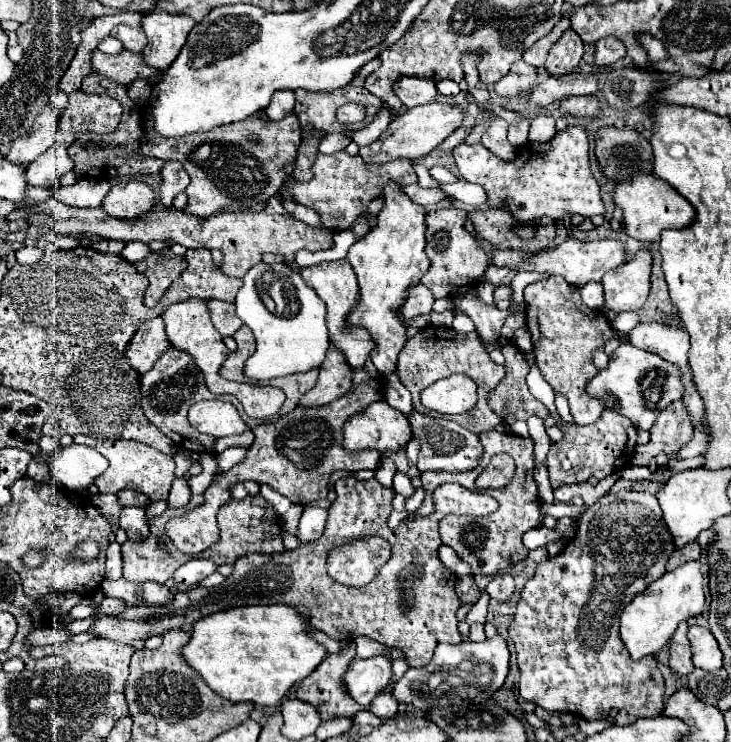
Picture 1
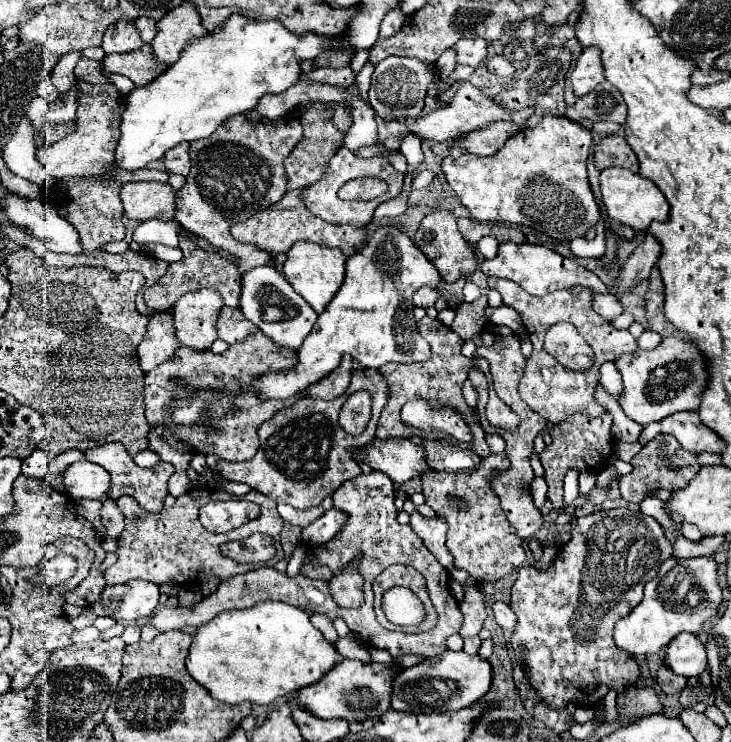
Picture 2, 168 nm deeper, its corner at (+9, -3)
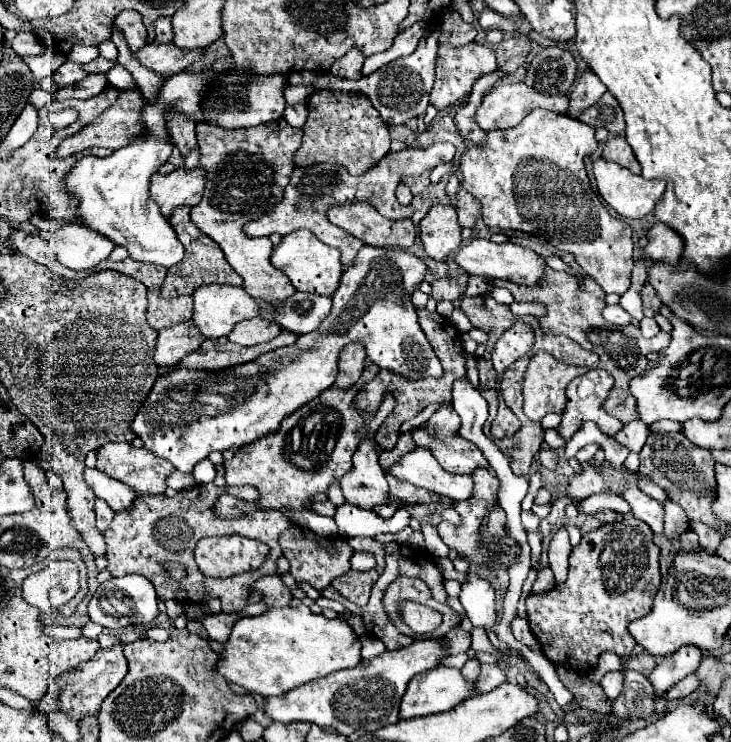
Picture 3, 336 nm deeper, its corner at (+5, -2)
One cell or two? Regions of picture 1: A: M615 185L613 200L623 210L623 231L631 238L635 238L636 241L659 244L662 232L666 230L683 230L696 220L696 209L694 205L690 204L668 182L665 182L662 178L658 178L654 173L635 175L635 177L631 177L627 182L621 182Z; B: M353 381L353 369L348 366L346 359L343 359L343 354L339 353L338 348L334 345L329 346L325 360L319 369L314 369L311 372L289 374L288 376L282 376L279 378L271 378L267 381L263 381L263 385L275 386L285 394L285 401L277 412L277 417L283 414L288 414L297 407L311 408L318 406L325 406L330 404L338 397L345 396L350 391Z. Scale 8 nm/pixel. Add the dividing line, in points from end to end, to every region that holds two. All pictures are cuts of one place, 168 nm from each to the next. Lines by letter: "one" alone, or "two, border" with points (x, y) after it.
A: one
B: two, border (319, 369), (315, 384), (299, 398), (297, 401), (298, 406)

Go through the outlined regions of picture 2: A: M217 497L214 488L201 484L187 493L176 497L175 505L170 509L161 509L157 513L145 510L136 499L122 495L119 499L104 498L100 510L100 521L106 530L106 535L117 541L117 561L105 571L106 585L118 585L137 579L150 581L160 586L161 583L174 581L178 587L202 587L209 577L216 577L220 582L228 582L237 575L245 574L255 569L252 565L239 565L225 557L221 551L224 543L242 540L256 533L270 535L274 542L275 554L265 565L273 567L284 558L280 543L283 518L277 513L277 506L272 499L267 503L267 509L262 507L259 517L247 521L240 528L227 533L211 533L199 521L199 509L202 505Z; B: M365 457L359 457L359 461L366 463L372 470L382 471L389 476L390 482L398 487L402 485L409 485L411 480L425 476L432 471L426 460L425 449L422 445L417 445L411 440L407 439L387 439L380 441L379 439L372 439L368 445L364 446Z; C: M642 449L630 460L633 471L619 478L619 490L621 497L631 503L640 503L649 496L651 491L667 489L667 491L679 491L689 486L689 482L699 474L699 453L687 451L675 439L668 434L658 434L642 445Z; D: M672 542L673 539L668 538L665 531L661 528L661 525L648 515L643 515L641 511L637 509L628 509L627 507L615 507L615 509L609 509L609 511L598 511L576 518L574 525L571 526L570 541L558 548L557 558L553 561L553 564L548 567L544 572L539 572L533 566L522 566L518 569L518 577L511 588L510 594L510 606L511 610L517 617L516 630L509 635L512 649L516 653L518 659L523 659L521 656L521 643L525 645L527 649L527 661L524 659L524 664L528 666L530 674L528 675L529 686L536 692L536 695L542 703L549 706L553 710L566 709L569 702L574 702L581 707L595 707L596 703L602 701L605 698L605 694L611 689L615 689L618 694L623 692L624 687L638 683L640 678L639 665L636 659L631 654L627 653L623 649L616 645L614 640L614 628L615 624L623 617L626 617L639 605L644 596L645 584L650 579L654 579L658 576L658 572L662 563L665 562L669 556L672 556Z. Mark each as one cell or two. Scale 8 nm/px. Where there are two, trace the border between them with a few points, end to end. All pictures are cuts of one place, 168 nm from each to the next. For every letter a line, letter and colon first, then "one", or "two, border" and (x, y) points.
A: two, border (115, 500), (115, 506), (120, 511), (124, 520), (123, 529), (116, 537), (116, 540)
B: one
C: one
D: one

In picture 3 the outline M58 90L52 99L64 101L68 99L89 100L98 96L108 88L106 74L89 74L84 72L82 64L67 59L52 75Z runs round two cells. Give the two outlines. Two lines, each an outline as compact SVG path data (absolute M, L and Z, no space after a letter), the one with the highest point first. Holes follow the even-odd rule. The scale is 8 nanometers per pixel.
M67 59L52 75L58 89L80 82L85 76L88 75L84 72L83 65L70 59Z
M89 74L80 82L55 91L52 99L59 101L68 99L89 100L89 98L98 96L101 92L106 91L105 89L108 86L106 74Z

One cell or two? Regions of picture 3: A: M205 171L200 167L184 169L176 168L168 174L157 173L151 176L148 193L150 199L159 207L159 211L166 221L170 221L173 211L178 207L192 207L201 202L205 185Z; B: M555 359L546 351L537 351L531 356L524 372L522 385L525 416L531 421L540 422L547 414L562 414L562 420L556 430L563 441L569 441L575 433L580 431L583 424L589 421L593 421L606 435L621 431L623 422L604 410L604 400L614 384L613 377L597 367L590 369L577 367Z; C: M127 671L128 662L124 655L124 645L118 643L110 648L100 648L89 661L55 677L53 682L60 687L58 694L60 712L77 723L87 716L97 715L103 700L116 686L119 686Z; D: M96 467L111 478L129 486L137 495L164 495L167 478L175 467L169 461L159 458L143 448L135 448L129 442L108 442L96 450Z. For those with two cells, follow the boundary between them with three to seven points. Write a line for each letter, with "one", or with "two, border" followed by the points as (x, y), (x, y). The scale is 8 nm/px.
A: one
B: two, border (588, 371), (578, 375), (565, 388), (566, 401), (562, 413)
C: one
D: one

